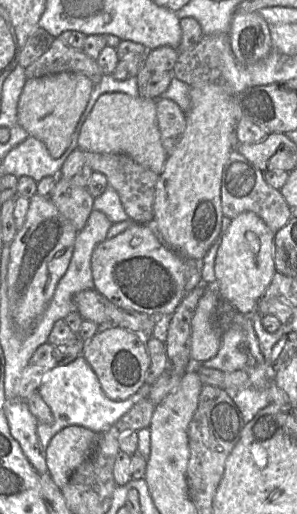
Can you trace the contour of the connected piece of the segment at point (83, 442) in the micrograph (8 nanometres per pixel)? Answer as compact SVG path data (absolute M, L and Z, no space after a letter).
M82 426L63 428L52 437L46 450L48 474L63 488L74 471L93 453L99 434Z

